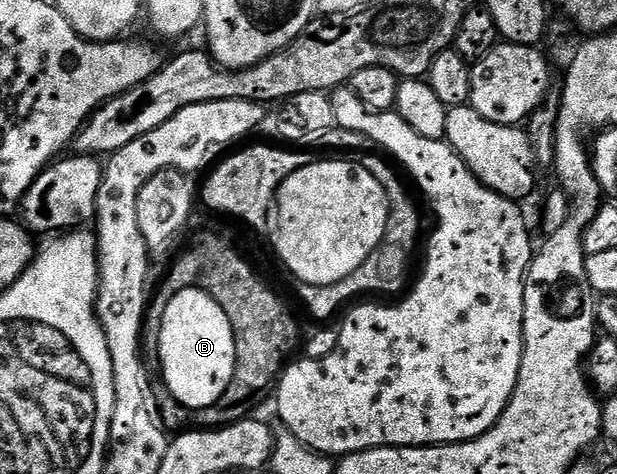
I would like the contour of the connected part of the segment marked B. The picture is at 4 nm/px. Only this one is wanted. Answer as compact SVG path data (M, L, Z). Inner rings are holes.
M187 287L185 291L177 291L176 296L166 305L164 316L160 318L160 367L164 370L164 383L168 391L184 407L192 411L200 411L203 407L212 407L223 400L228 391L230 381L234 377L236 368L236 342L234 333L230 329L230 321L214 301L214 297L201 291L199 287Z

